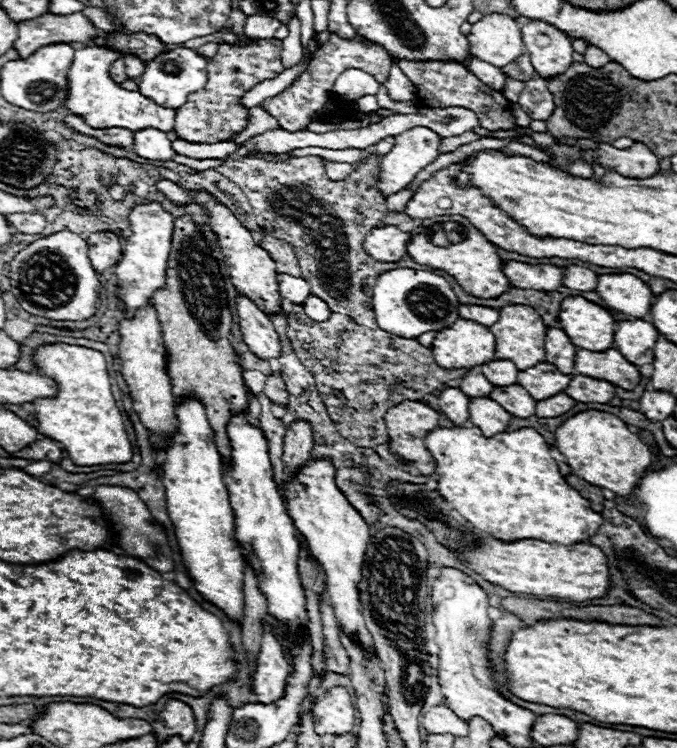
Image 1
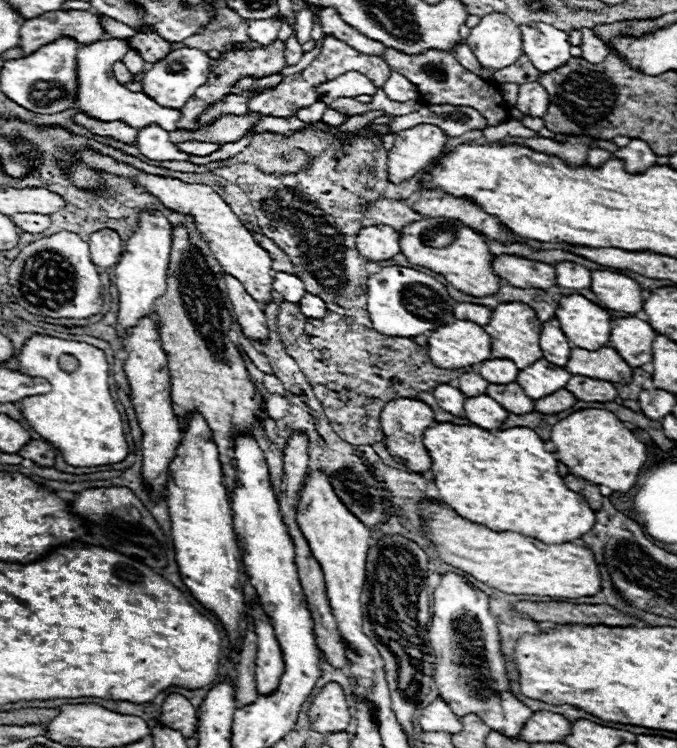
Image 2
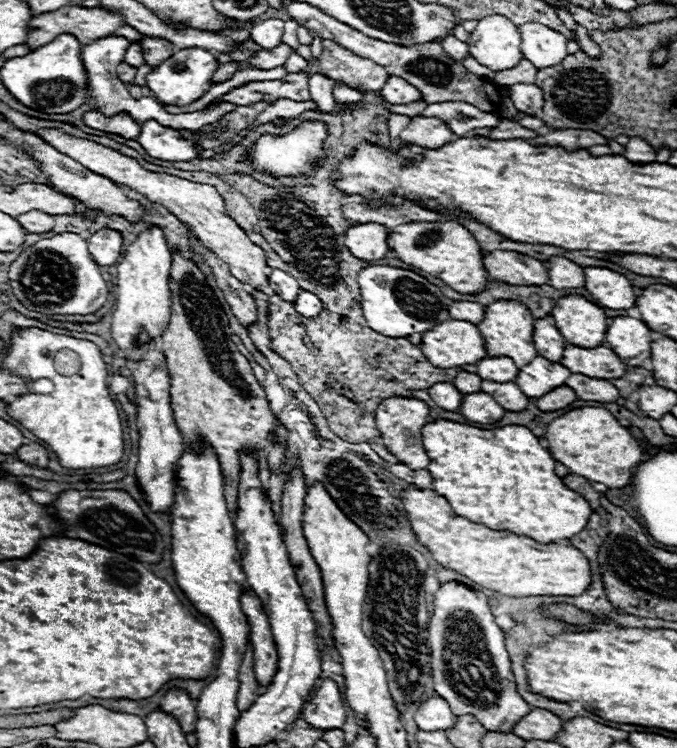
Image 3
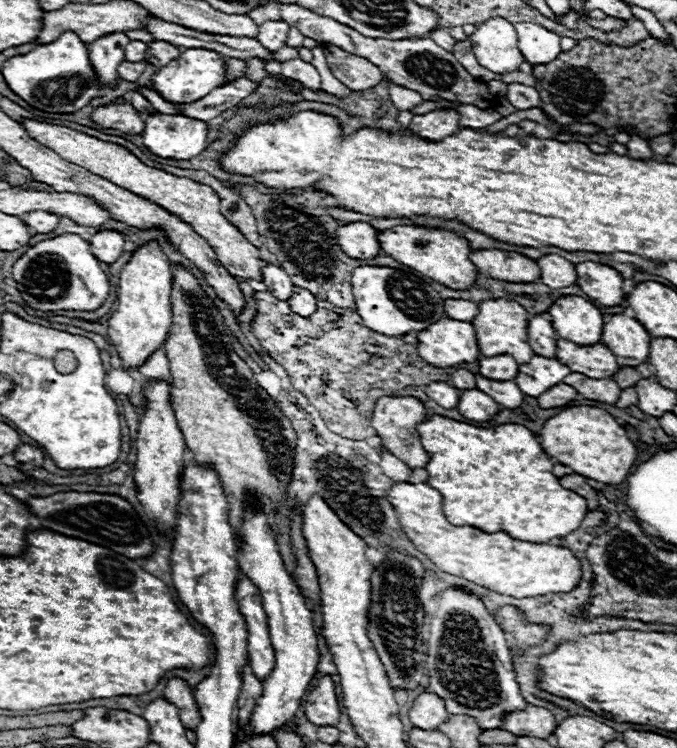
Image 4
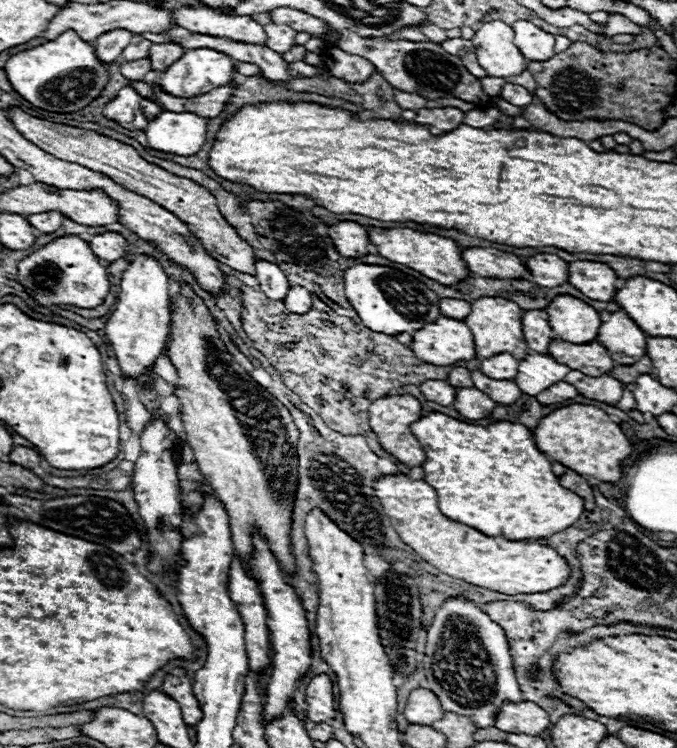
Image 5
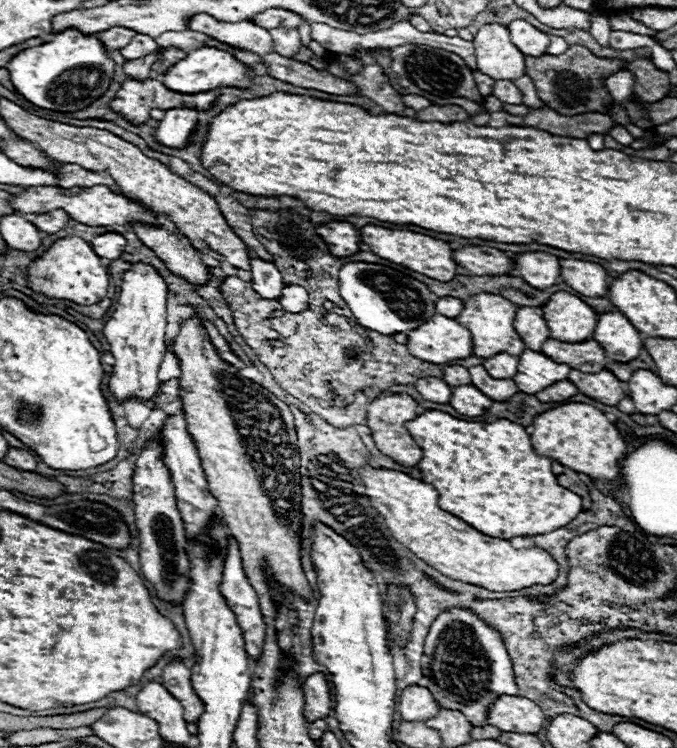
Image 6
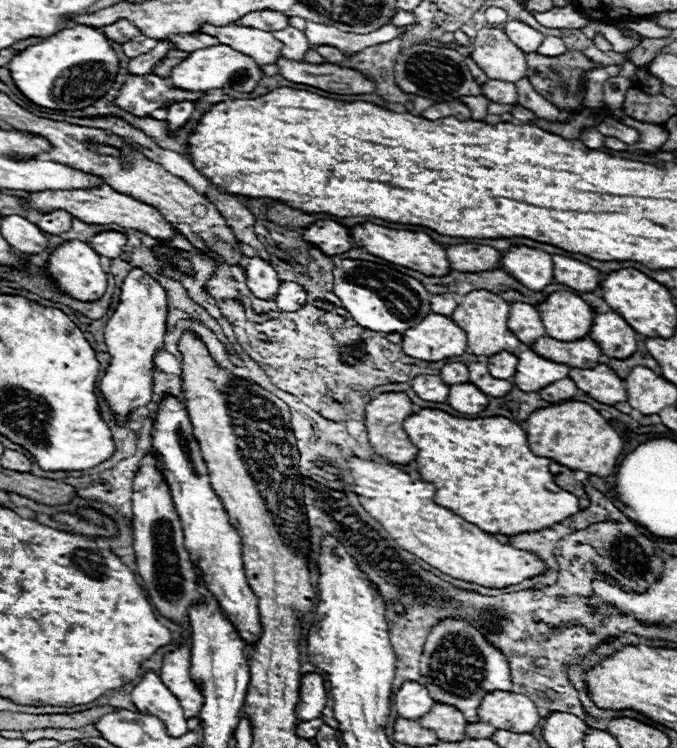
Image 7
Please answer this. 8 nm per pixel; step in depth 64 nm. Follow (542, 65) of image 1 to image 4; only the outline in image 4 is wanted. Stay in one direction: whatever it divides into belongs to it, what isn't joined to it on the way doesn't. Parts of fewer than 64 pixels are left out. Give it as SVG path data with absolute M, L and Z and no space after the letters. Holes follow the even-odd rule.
M532 22L514 24L518 32L518 48L530 64L548 64L562 52L560 36Z

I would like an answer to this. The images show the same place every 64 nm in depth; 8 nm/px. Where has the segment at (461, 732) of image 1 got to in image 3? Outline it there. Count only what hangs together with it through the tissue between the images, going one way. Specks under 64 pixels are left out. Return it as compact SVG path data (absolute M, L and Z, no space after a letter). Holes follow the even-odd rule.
M432 696L426 702L422 702L414 720L416 720L418 728L426 730L426 732L454 728L454 724L456 724L456 716L450 712L446 700L442 700L440 696Z

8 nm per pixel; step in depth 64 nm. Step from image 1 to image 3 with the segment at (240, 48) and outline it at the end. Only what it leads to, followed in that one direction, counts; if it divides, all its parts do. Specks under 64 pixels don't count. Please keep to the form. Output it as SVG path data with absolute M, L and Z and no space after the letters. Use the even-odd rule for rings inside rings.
M278 44L278 48L272 48L272 50L262 48L262 52L254 52L254 56L246 60L246 64L258 70L272 70L282 66L288 56L290 56L290 46ZM236 60L226 62L226 64L220 64L218 66L218 72L214 72L214 84L220 84L220 82L230 80L238 70L240 70L240 62L236 62Z

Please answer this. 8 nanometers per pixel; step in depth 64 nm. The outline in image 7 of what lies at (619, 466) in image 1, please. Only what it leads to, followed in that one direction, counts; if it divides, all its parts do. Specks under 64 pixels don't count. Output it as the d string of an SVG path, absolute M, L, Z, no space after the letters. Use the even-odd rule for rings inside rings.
M560 402L548 408L540 408L530 416L524 424L528 434L528 444L536 456L550 458L570 470L584 470L588 474L606 478L616 470L618 456L622 454L622 438L608 424L606 418L600 416L586 402Z

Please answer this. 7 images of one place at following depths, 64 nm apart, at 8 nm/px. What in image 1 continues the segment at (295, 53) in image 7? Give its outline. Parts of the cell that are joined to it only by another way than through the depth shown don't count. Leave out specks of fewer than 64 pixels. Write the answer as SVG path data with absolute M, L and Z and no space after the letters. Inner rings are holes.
M248 16L244 24L244 34L250 38L274 38L280 22L268 16Z

